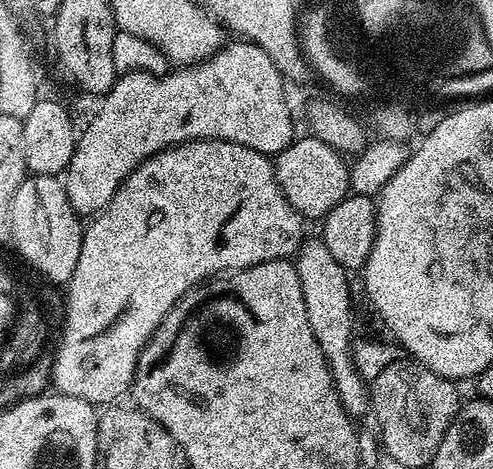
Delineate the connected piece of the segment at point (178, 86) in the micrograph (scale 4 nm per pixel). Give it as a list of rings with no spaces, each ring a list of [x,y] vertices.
[[[252,41],[225,43],[208,59],[171,69],[166,74],[128,72],[117,77],[87,124],[79,133],[69,164],[62,173],[65,194],[75,215],[97,215],[113,198],[126,176],[148,157],[184,141],[218,139],[234,141],[269,156],[277,155],[296,138],[296,120],[284,98],[283,78],[270,56]]]

